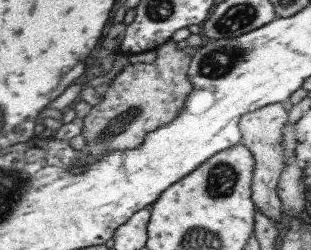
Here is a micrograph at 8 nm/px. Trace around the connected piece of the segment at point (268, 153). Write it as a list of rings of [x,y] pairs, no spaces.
[[[274,103],[246,113],[239,119],[242,143],[254,156],[254,177],[252,177],[252,187],[250,187],[253,202],[258,211],[266,215],[268,219],[272,219],[275,224],[281,223],[285,217],[277,188],[280,175],[286,165],[285,151],[282,147],[282,131],[288,121],[288,112],[282,103]]]

